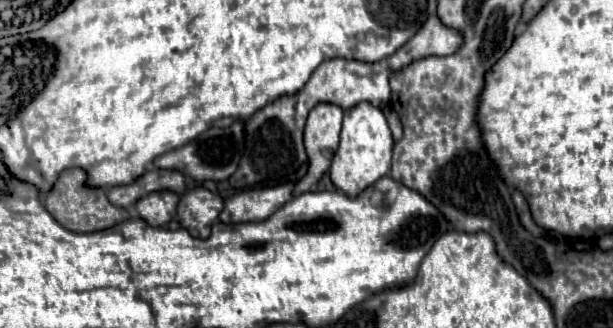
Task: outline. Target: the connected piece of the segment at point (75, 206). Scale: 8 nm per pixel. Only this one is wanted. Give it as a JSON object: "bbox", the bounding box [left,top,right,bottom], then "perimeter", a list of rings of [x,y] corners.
{"bbox":[44,169,128,233],"perimeter":[[[66,169],[64,173],[60,173],[58,181],[54,183],[54,187],[48,191],[44,205],[48,209],[48,213],[66,229],[76,231],[76,233],[90,233],[90,231],[100,231],[100,229],[108,229],[120,221],[128,219],[126,209],[122,207],[114,207],[108,199],[104,189],[100,187],[88,187],[86,185],[86,173],[82,169]]]}

